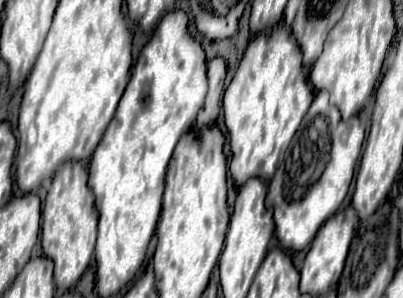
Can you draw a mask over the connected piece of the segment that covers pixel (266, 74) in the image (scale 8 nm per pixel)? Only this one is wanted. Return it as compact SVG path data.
M279 25L271 37L257 37L249 43L239 69L223 97L225 123L231 145L231 175L237 185L245 185L251 177L271 181L283 153L287 151L301 119L313 103L313 93L303 75L299 45L285 25Z

